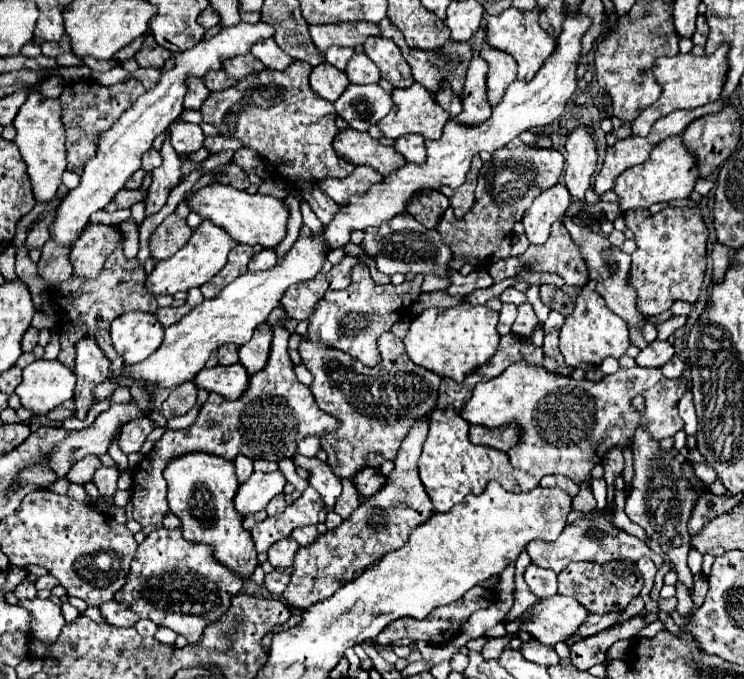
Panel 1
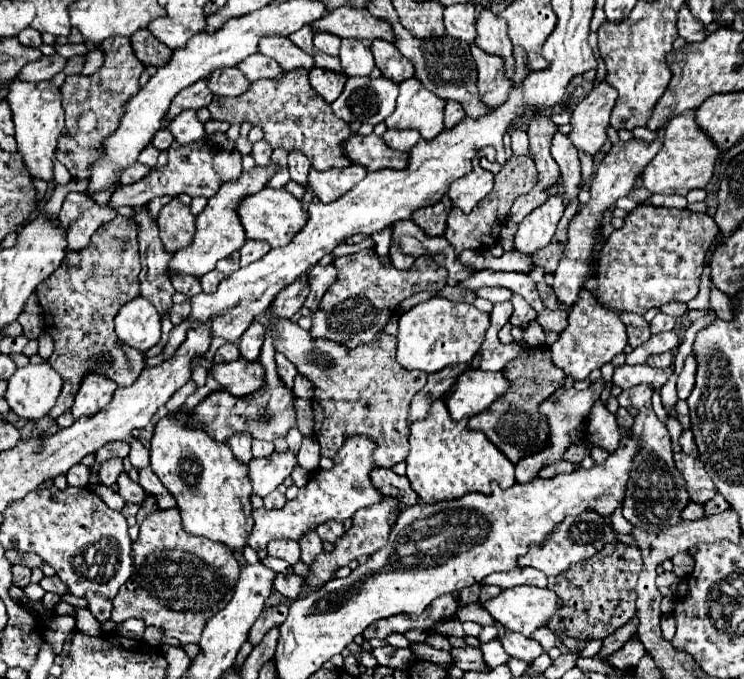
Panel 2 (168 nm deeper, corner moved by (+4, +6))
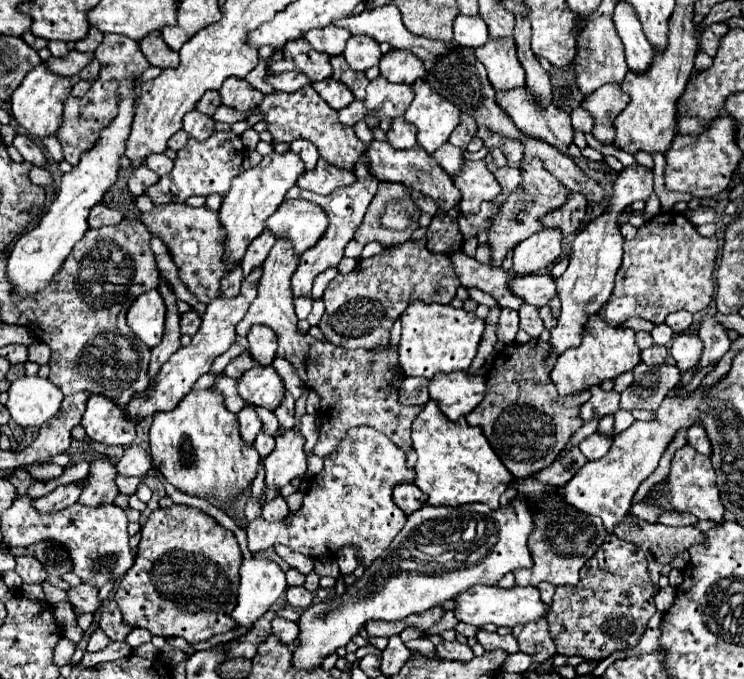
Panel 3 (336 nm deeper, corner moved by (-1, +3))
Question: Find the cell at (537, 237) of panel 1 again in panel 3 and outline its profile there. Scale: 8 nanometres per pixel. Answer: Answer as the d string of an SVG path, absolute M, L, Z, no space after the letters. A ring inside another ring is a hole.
M542 230L524 240L522 244L518 244L512 254L514 274L516 276L536 274L542 268L552 266L562 254L560 242L562 234L558 230Z

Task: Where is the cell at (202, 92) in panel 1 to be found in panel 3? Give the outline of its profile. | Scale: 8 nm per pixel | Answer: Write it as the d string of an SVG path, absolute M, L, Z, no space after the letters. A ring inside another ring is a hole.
M210 90L210 92L206 92L206 94L200 98L200 102L196 104L196 110L212 116L218 106L220 106L220 94L218 94L216 90Z

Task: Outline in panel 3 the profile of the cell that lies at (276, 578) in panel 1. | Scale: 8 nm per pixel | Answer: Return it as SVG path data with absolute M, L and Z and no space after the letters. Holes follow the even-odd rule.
M292 586L286 592L286 600L294 606L294 608L308 608L314 600L314 594L308 592L304 586Z

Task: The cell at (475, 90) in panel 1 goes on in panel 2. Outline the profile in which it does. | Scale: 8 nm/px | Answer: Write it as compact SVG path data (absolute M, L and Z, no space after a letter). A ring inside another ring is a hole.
M475 43L471 45L471 55L477 63L477 89L479 97L489 109L495 109L497 105L505 103L507 91L511 87L511 81L503 75L503 59L497 55L489 55L481 51Z

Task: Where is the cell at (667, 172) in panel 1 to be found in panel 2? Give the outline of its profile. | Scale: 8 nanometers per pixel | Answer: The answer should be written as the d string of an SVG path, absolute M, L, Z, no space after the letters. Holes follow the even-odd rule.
M693 113L677 115L669 121L665 129L665 141L661 151L653 157L647 169L643 169L643 175L639 175L639 179L643 181L643 187L651 193L687 195L687 191L695 187L705 187L709 183L717 155L719 149L715 149L711 139L705 137L705 133L699 129Z

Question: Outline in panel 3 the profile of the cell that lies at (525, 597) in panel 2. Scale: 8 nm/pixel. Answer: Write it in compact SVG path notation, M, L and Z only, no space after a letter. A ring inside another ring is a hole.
M476 586L468 588L468 592L462 592L460 596L454 598L454 616L470 626L482 628L484 624L492 622L496 626L510 626L514 628L516 624L528 624L538 618L542 618L548 610L544 602L540 600L540 592L534 586L512 586L512 588L500 588L500 586Z

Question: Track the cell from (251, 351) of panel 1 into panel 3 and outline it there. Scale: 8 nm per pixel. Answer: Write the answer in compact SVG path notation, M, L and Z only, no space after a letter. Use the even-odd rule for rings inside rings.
M252 326L252 330L248 332L248 346L250 346L252 358L260 366L270 366L274 356L276 356L278 340L276 340L276 334L272 332L272 328Z

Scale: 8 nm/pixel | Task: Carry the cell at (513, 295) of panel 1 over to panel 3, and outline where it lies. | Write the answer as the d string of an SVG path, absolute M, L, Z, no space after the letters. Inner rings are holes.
M470 288L468 294L470 294L470 298L472 298L474 302L478 302L478 304L484 304L484 306L488 306L488 308L496 306L496 300L494 300L490 294L486 294L486 292L478 290L478 288Z

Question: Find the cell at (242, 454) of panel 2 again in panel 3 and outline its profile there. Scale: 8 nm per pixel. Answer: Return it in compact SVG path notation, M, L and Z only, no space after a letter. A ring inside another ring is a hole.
M246 404L246 406L238 412L238 420L240 420L242 440L244 440L246 444L252 444L252 440L256 438L256 434L262 430L262 420L258 418L254 406Z

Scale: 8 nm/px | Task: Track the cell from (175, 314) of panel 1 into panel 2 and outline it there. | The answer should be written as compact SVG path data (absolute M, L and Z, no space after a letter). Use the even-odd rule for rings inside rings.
M183 301L183 303L175 303L171 307L171 321L173 325L179 325L183 321L183 317L187 317L191 311L191 303L189 301Z

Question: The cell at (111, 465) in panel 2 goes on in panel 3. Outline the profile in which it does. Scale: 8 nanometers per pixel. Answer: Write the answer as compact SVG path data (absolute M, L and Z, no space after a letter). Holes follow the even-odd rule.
M130 446L124 450L124 456L118 462L118 472L122 476L146 476L152 468L152 458L140 446Z

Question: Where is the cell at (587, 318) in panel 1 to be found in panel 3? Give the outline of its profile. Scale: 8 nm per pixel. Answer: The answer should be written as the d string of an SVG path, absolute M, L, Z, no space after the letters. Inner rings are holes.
M592 316L588 320L588 328L584 332L582 344L558 356L556 366L550 372L550 378L556 384L558 394L568 396L588 390L592 386L600 386L604 380L614 380L622 372L634 370L636 364L640 364L640 348L634 342L634 330L614 328L608 326L600 316Z

